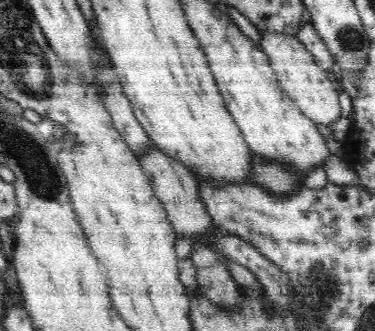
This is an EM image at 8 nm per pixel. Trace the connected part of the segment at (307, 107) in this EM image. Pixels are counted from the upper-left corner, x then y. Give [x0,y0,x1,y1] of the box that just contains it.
[260,30,342,126]

